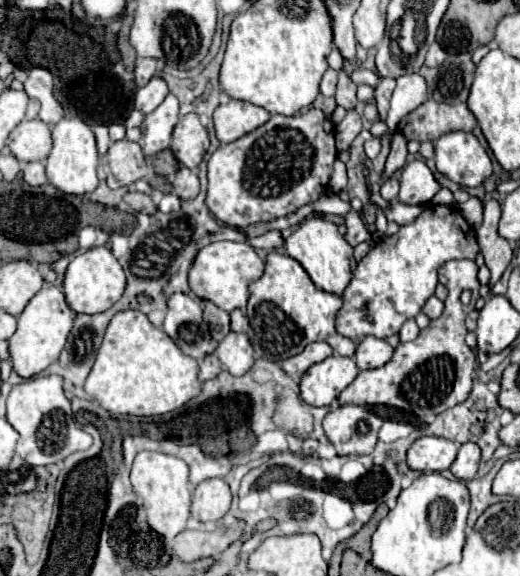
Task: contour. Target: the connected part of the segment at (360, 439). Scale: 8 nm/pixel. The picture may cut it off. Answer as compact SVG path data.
M338 405L324 417L324 431L338 455L366 455L374 449L382 423L368 407Z

